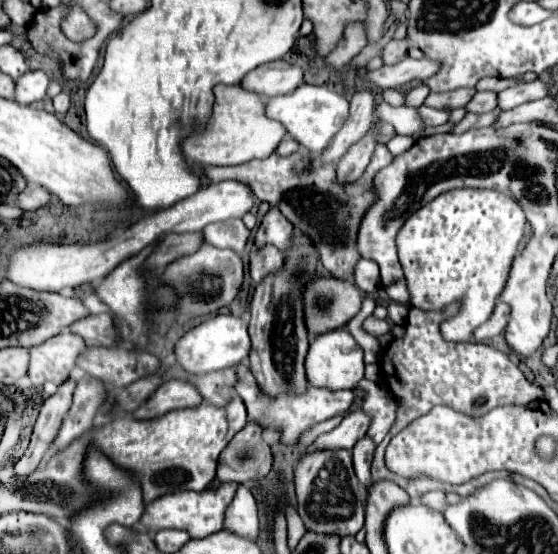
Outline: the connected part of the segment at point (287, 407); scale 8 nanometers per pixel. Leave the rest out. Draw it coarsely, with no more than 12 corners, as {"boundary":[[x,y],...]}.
{"boundary":[[246,364],[234,392],[248,418],[298,446],[312,426],[346,412],[352,390],[308,384],[266,394]]}

